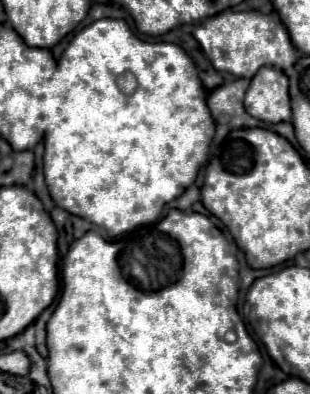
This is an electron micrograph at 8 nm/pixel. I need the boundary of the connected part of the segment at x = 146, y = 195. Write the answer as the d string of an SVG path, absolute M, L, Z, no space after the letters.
M122 19L94 21L90 27L78 31L70 41L68 49L62 53L60 58L54 58L54 61L56 61L56 73L52 75L52 79L40 83L32 93L32 97L40 97L40 119L36 125L42 125L45 129L45 121L48 123L48 129L44 135L44 145L46 145L44 175L46 175L46 185L48 185L52 201L58 207L66 209L68 213L88 219L94 225L106 229L106 233L110 237L118 237L140 225L156 223L162 213L162 207L166 203L170 203L172 199L180 197L186 191L186 187L190 187L194 183L200 165L208 160L208 147L214 137L214 119L206 105L208 93L198 77L198 69L196 69L194 61L186 55L186 51L182 47L178 47L174 43L146 43L146 41L138 39L130 31L128 23Z

